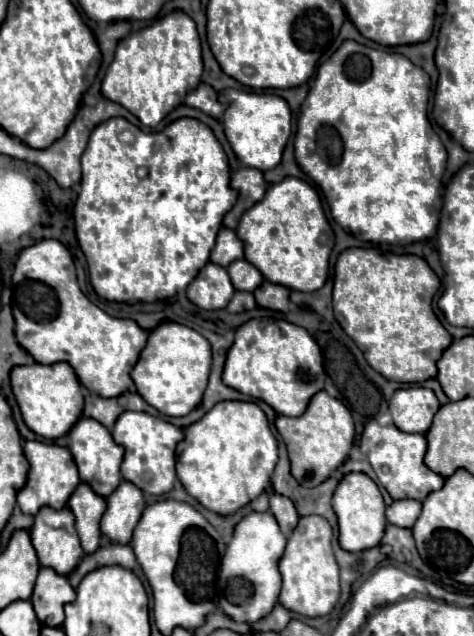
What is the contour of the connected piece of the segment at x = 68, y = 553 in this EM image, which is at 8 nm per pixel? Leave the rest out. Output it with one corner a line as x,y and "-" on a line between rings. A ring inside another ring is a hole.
42,508
34,516
30,536
40,564
58,574
70,574
84,556
74,528
74,514
68,508

